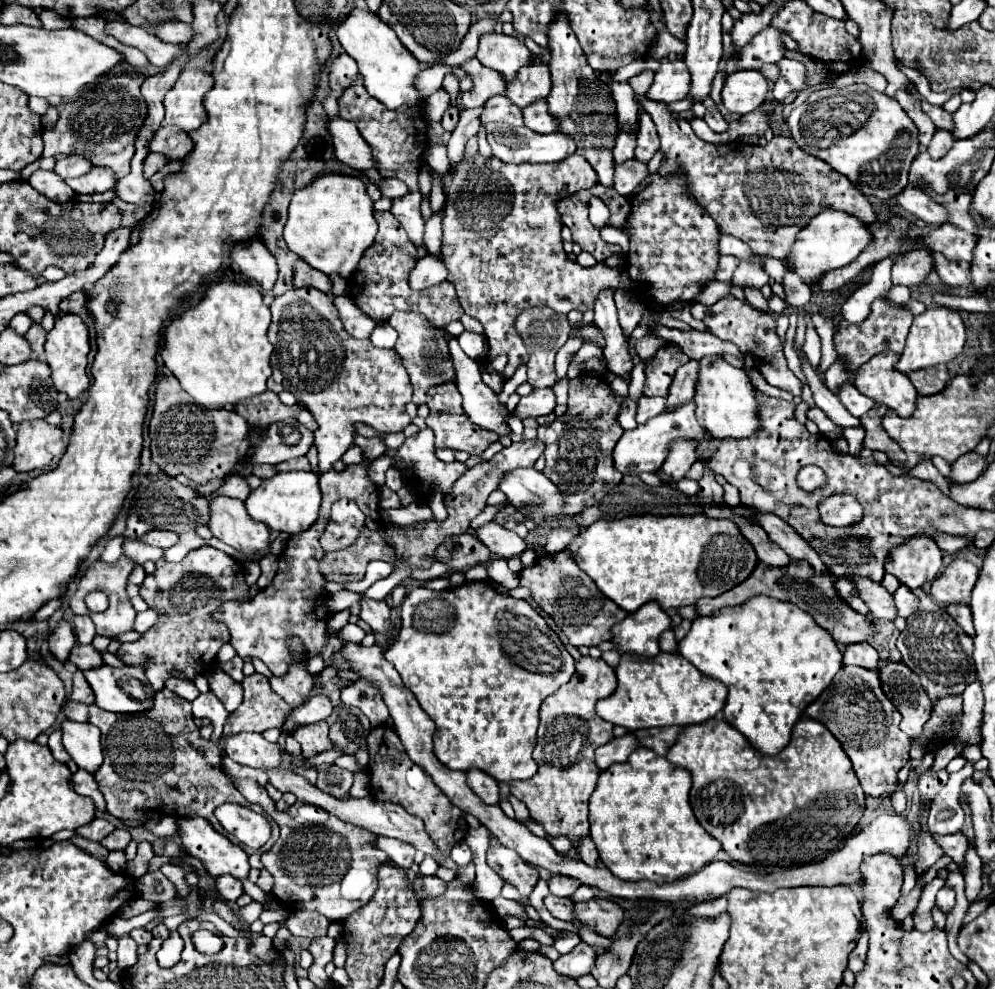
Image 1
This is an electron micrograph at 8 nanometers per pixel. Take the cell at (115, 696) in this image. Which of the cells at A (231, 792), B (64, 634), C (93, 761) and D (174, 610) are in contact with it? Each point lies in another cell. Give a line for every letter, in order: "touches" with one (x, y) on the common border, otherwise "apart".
A: touches (126, 712)
B: apart
C: apart
D: touches (151, 687)

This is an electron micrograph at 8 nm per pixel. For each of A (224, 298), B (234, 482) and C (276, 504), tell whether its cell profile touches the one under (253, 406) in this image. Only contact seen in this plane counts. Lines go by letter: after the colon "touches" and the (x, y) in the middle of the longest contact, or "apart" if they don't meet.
A: touches (250, 397)
B: apart
C: apart

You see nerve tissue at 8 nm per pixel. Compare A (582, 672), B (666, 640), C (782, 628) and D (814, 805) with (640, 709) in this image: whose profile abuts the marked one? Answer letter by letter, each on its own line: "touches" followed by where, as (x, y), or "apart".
A: touches (607, 697)
B: touches (667, 651)
C: touches (711, 676)
D: touches (702, 722)

